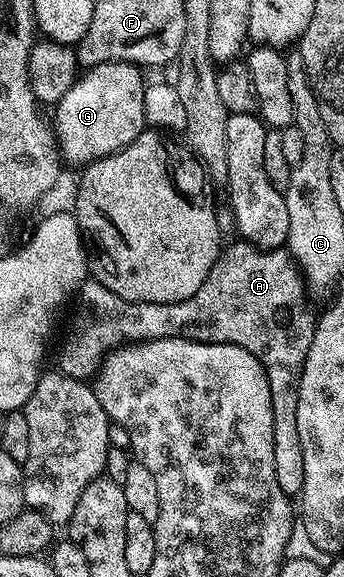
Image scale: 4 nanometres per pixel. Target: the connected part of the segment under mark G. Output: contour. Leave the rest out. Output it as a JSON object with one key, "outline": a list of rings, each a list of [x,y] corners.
{"outline":[[[119,60],[98,64],[83,71],[72,90],[60,98],[53,109],[52,127],[58,137],[61,155],[69,163],[71,160],[77,166],[85,166],[91,160],[119,152],[144,131],[147,127],[144,96],[148,80],[142,77],[142,72],[139,65]]]}

